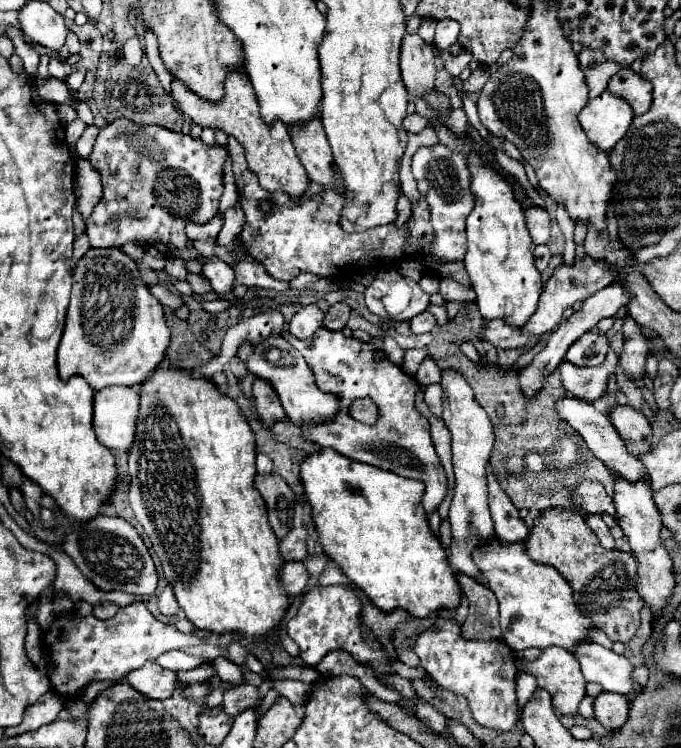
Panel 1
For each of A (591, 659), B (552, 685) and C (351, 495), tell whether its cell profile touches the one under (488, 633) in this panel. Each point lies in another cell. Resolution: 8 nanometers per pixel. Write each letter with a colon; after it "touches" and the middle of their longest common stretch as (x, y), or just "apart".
A: apart
B: apart
C: touches (459, 583)

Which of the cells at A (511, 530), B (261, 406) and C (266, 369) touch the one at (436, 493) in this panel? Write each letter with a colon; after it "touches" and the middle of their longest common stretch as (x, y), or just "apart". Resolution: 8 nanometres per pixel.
A: apart
B: apart
C: touches (314, 383)

